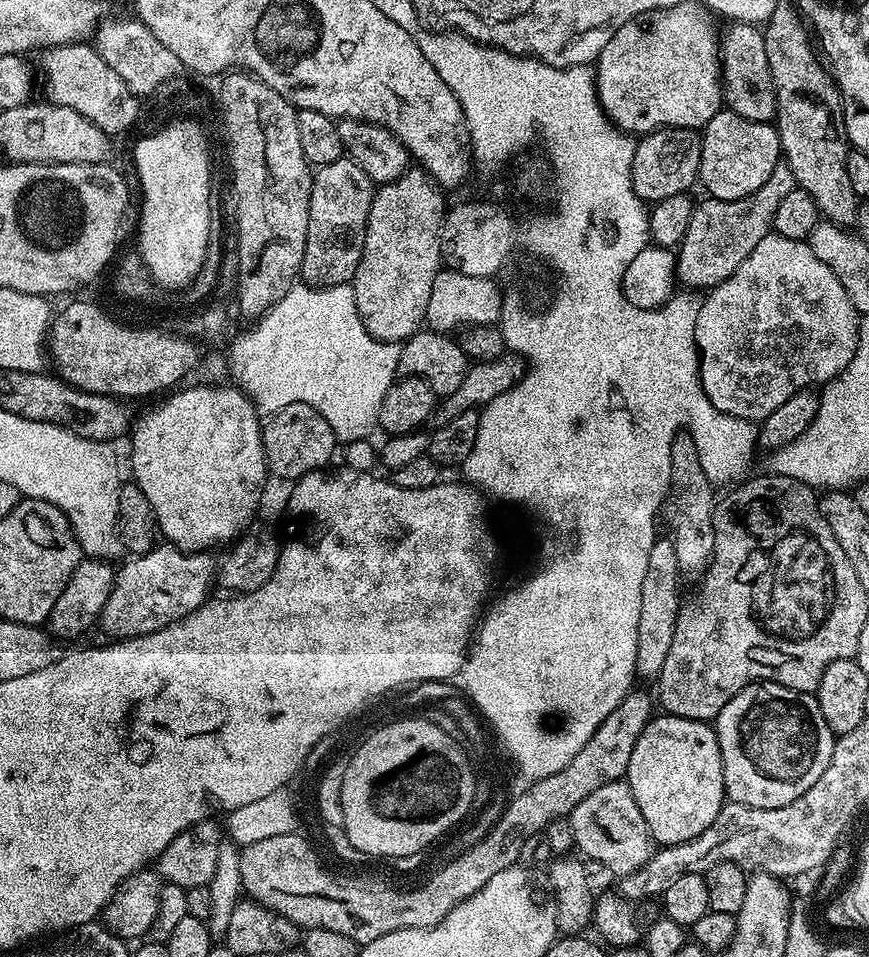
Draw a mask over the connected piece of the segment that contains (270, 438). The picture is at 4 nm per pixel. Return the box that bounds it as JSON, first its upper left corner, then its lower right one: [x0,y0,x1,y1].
[263,404,338,482]

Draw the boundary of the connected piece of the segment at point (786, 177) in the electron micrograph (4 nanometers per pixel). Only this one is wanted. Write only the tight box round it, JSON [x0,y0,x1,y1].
[675,162,798,290]

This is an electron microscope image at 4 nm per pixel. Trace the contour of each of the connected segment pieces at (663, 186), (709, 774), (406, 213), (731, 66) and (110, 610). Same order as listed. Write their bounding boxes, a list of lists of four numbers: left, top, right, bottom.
[[632,128,700,205],[626,715,726,845],[350,166,446,342],[719,22,776,124],[98,543,218,638]]

